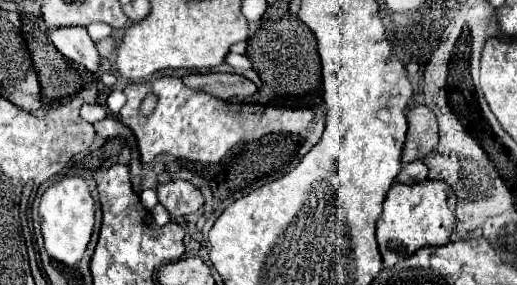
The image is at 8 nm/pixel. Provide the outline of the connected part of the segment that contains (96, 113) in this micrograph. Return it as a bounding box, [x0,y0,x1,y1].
[80,103,108,123]

